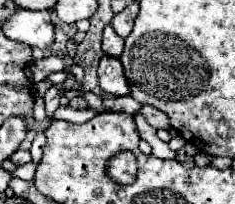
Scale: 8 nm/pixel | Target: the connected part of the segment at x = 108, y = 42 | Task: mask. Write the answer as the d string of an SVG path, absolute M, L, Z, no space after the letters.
M106 25L104 27L104 39L102 39L102 51L104 51L104 55L108 55L108 57L120 57L122 49L124 49L124 39L118 37L110 25Z

